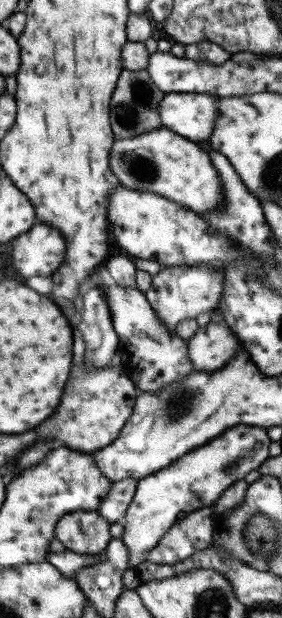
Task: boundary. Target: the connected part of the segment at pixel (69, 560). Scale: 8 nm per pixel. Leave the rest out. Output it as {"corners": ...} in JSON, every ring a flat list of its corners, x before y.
{"corners":[[56,539,49,540,47,555,45,555,46,561,53,565,61,575,72,580,78,569,94,564,101,558,104,558,101,553,95,556,75,554]]}

